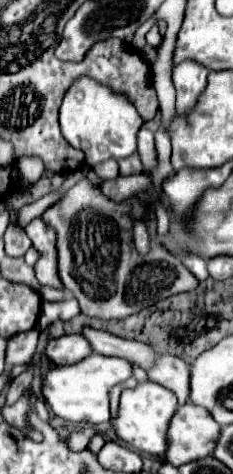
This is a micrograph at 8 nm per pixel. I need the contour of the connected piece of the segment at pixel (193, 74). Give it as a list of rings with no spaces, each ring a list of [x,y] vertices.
[[[180,62],[172,70],[172,82],[176,88],[176,114],[188,116],[202,96],[204,86],[208,86],[208,70],[196,62]]]

